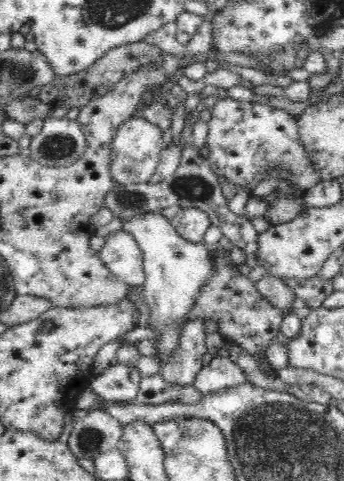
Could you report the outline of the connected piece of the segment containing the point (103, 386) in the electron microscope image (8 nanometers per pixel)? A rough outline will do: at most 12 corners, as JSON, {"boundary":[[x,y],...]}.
{"boundary":[[115,360],[90,378],[103,400],[132,400],[141,377]]}

